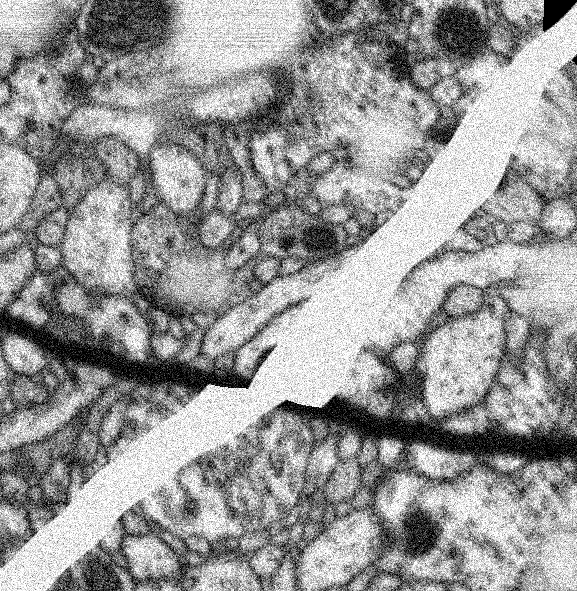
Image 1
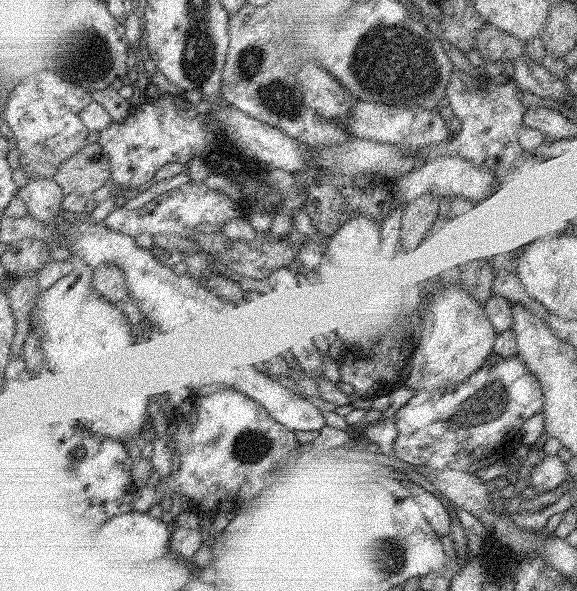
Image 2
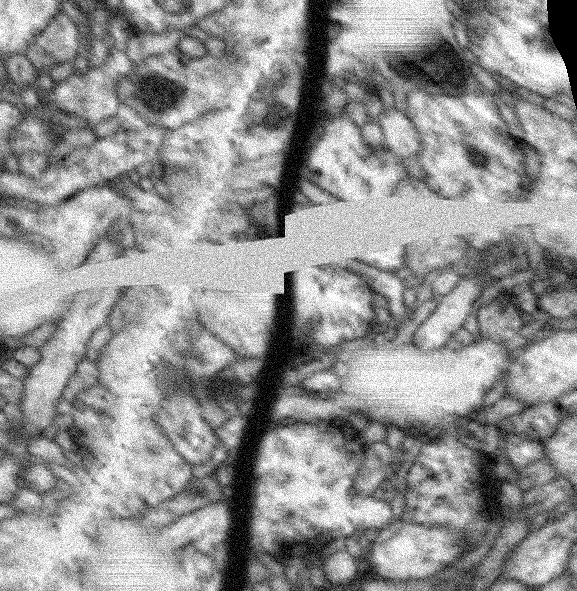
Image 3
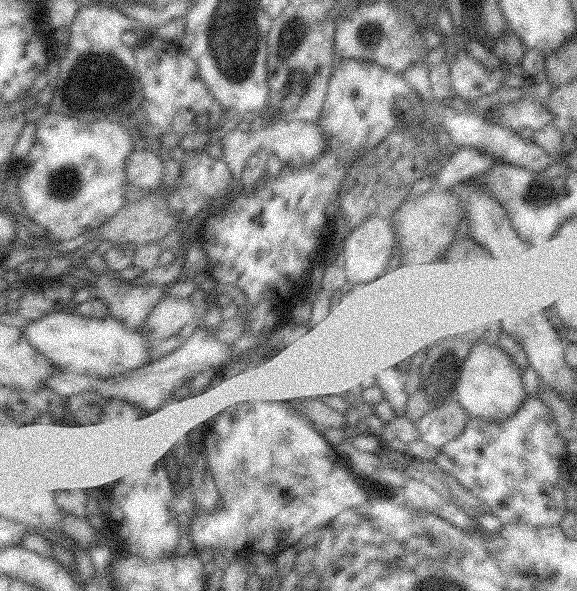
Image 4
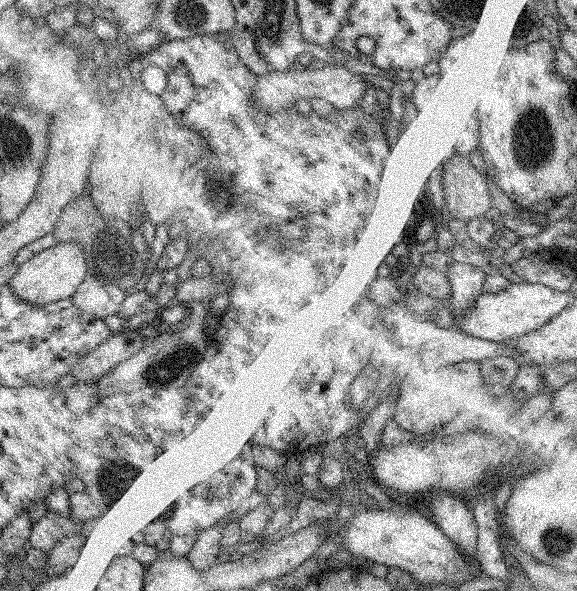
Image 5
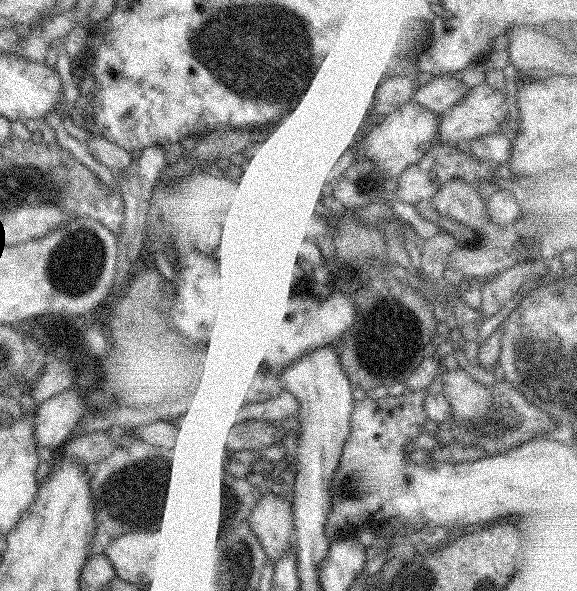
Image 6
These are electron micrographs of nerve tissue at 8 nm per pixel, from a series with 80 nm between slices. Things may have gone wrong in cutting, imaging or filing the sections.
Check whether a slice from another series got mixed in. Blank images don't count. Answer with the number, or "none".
6

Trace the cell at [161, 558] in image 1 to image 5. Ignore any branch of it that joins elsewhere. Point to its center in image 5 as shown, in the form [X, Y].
[120, 578]

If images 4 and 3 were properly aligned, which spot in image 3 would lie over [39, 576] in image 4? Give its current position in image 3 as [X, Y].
[576, 525]

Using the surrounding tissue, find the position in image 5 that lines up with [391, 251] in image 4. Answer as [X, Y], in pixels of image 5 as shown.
[142, 194]

